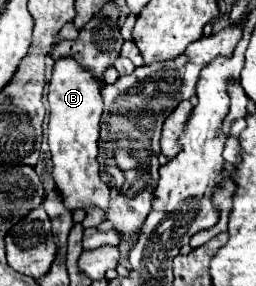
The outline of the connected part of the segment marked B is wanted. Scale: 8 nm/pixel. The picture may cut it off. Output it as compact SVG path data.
M62 58L54 64L50 88L50 122L48 122L48 144L52 152L52 176L56 190L62 196L62 202L70 214L76 210L88 212L98 206L106 210L110 202L110 190L100 178L98 170L98 134L100 134L100 116L102 116L102 96L98 80L78 66L72 58Z

